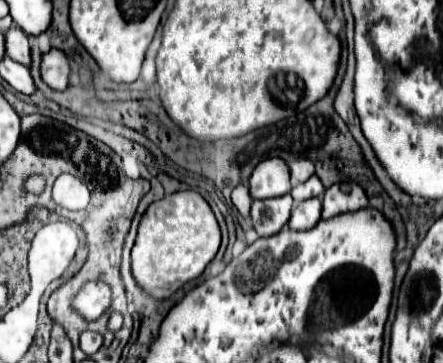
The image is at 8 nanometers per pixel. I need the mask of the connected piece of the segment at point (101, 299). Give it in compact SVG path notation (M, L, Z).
M86 282L86 286L76 294L74 308L86 320L96 320L110 306L110 286L104 282Z

